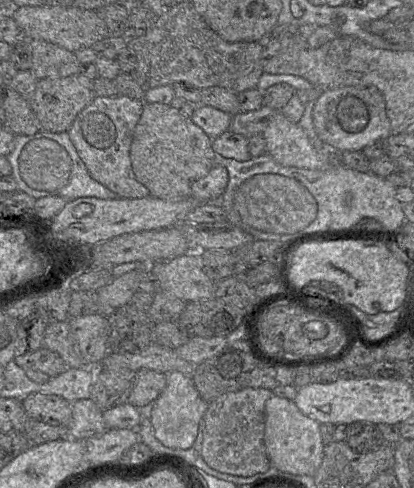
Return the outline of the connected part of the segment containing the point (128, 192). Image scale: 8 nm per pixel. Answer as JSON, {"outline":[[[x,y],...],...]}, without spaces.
{"outline":[[[123,95],[95,97],[67,132],[92,178],[124,199],[150,195],[149,190],[136,179],[130,160],[134,130],[143,113],[144,104],[143,100]]]}

